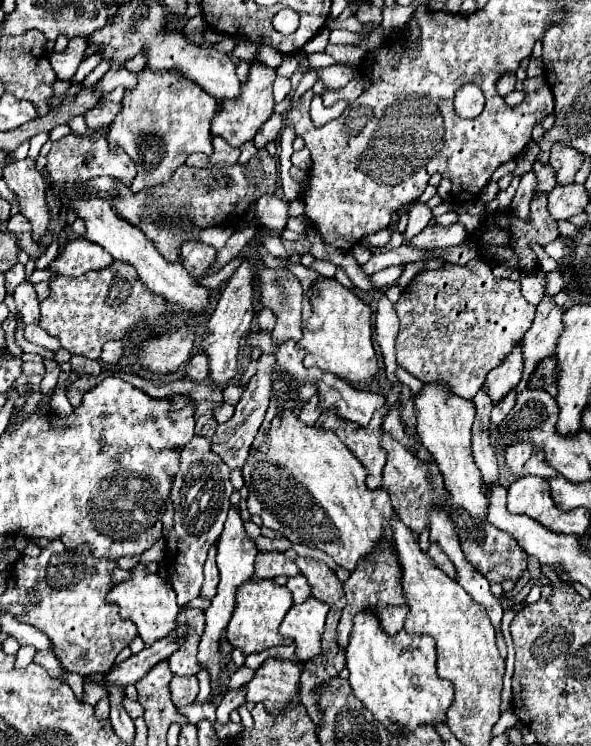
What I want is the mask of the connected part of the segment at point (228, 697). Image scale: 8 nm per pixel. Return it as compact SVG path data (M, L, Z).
M239 687L239 689L233 689L233 691L225 693L221 705L217 707L217 719L219 719L219 723L229 723L229 713L233 709L237 709L239 705L245 703L245 693L247 693L245 687Z

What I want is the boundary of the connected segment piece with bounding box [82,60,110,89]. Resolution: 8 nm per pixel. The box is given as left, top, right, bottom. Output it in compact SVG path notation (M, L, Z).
M108 60L101 61L99 64L82 82L82 89L89 88L95 85L101 77L110 68L110 62Z

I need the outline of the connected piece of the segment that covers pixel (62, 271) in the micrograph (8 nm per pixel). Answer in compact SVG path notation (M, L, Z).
M75 239L61 251L61 255L49 265L49 269L57 271L59 275L77 277L87 271L101 271L111 263L113 259L111 255L107 255L107 251L103 251L103 247L87 239Z

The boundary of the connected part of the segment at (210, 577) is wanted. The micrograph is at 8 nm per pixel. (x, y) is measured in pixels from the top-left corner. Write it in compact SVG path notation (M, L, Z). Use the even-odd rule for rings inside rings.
M213 545L209 551L209 557L205 561L205 581L203 581L203 587L199 593L199 597L205 597L205 599L213 599L217 585L219 585L219 569L215 565L215 553L217 553L217 547Z

